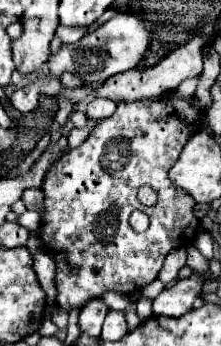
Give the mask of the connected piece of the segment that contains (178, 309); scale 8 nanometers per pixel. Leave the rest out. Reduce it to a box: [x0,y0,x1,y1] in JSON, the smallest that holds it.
[153,275,205,317]

